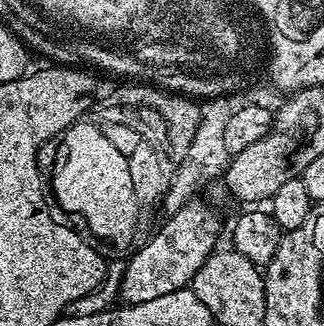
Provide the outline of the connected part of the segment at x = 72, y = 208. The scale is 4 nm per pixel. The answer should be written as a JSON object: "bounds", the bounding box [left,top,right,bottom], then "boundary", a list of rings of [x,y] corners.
{"bounds":[53,120,143,247],"boundary":[[[80,120],[65,130],[60,137],[61,144],[53,166],[53,192],[58,204],[69,214],[81,216],[88,228],[99,238],[119,247],[127,247],[133,240],[139,226],[139,216],[143,209],[137,200],[130,177],[129,158],[103,136],[100,127]]]}

